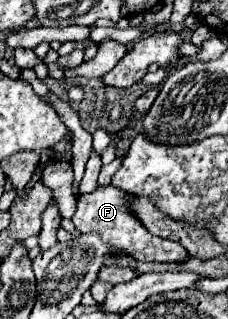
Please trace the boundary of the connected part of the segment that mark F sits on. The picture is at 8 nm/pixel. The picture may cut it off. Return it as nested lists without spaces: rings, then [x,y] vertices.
[[[112,185],[108,187],[98,187],[96,191],[88,193],[88,195],[80,195],[78,197],[78,205],[76,205],[76,213],[71,218],[76,231],[80,233],[90,233],[96,231],[100,233],[100,237],[110,243],[114,249],[122,249],[126,253],[130,253],[136,261],[182,261],[186,259],[186,249],[174,241],[168,239],[160,239],[150,235],[150,231],[128,211],[128,193],[114,189]]]

